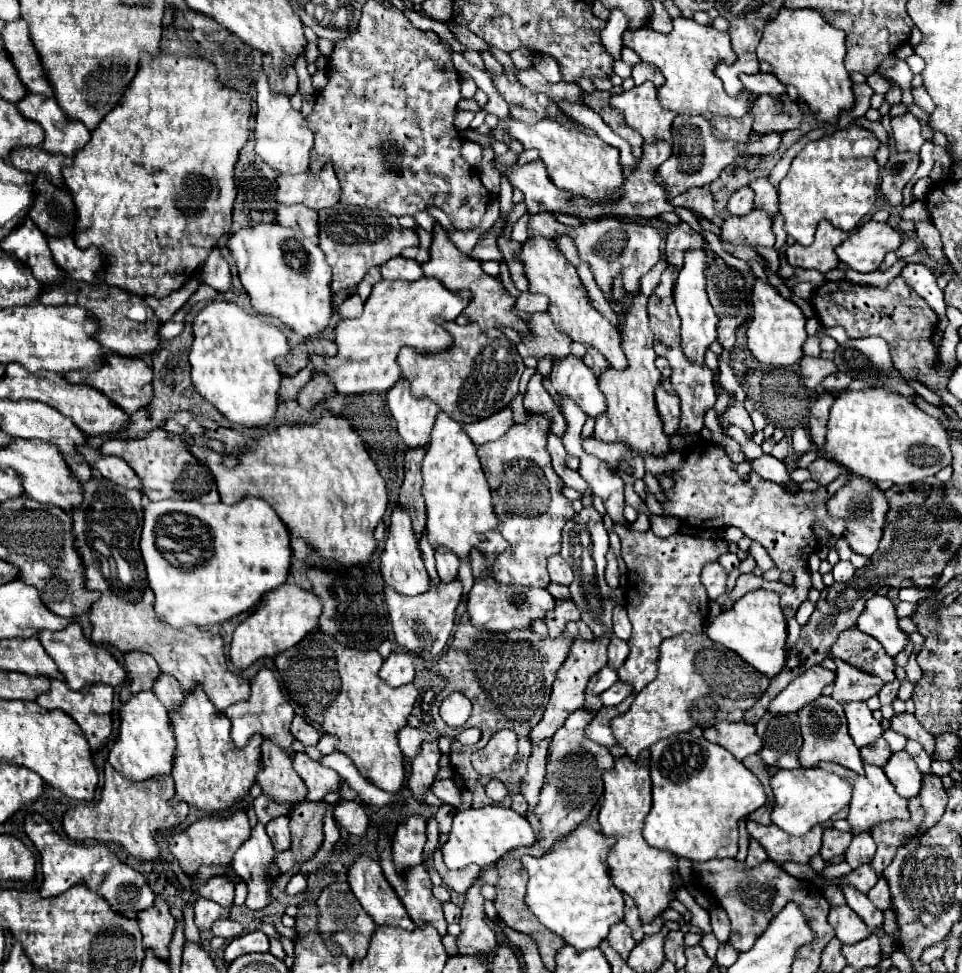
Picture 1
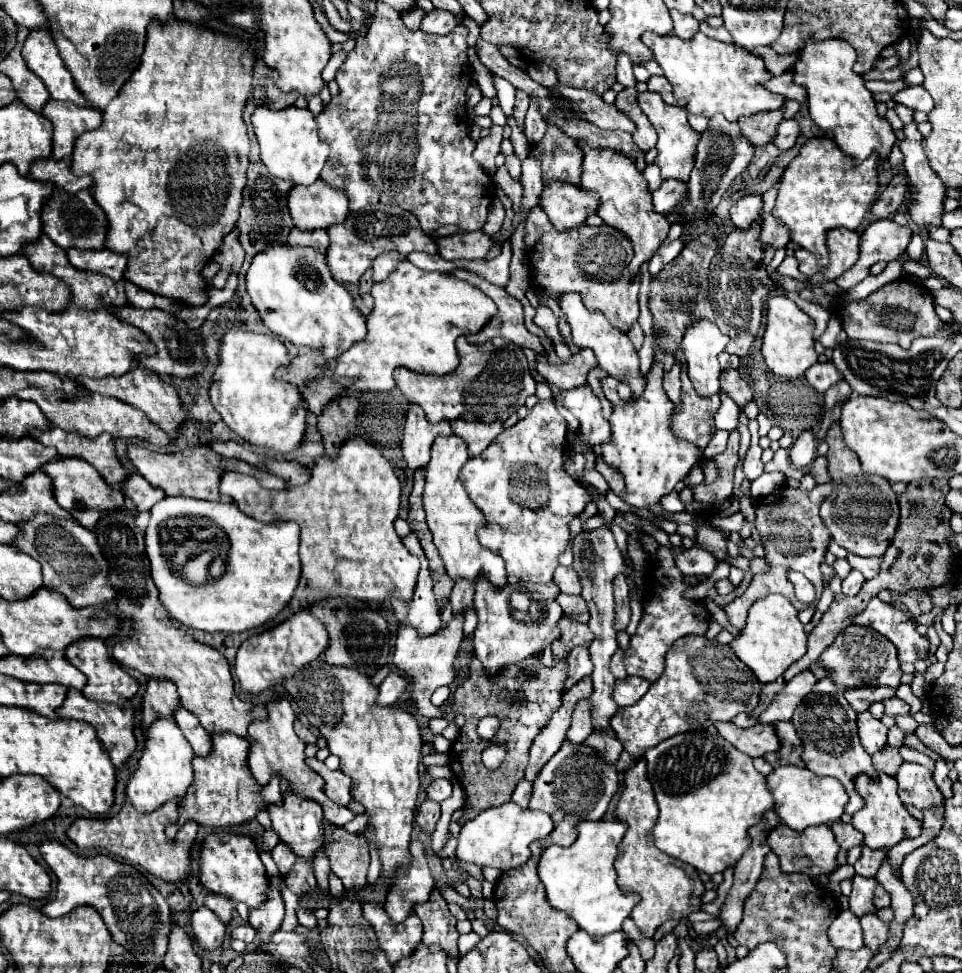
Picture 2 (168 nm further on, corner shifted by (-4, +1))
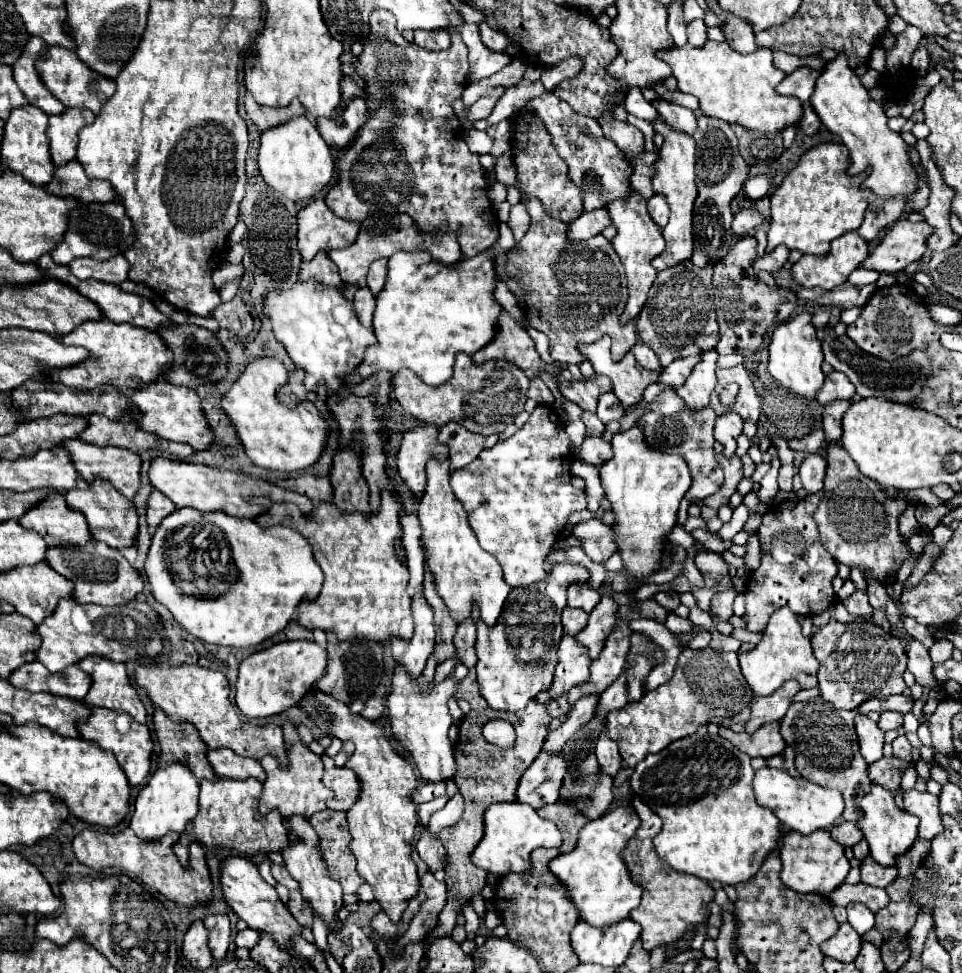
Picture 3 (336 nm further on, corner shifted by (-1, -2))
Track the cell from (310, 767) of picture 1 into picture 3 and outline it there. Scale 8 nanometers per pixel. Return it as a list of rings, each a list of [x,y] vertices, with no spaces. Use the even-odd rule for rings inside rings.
[[[323,756],[323,764],[325,764],[323,782],[325,782],[325,786],[329,786],[335,792],[331,810],[343,810],[343,808],[349,810],[361,794],[357,776],[353,774],[353,770],[349,770],[345,766],[341,766],[341,768],[335,766],[333,758],[329,758],[329,756]]]

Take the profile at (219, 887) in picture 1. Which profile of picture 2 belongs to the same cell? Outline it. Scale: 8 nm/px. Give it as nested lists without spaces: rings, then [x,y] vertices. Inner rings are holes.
[[[208,893],[204,905],[206,905],[208,909],[212,909],[216,915],[220,915],[220,919],[228,925],[228,923],[230,923],[230,917],[232,917],[232,911],[234,911],[234,907],[236,907],[236,901],[234,901],[234,899],[228,899],[228,895]]]

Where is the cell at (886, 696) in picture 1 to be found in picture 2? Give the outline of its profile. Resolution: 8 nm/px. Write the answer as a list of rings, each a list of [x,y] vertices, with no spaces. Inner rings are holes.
[[[892,697],[892,699],[884,701],[884,705],[886,705],[886,715],[892,715],[892,717],[894,715],[908,715],[908,711],[910,711],[908,703],[904,703],[898,697]]]

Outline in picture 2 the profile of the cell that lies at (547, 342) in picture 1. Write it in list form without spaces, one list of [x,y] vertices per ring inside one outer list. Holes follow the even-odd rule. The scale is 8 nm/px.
[[[580,349],[578,353],[572,355],[570,361],[564,361],[564,363],[556,365],[558,375],[552,379],[552,383],[560,389],[578,387],[578,385],[586,383],[586,375],[592,367],[596,367],[594,353],[590,349]]]

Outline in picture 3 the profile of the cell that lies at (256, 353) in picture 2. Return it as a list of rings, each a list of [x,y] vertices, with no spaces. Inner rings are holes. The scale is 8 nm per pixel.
[[[259,358],[247,366],[221,400],[251,462],[277,472],[295,472],[313,466],[323,454],[329,436],[329,424],[313,402],[301,402],[295,410],[289,410],[279,402],[277,392],[287,384],[287,378],[289,372],[279,360]]]

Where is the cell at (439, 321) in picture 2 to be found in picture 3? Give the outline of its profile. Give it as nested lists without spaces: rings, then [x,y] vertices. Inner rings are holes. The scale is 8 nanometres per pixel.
[[[397,252],[389,258],[389,276],[387,284],[377,296],[377,308],[373,316],[373,328],[377,344],[365,352],[363,364],[355,374],[347,376],[347,382],[359,384],[373,376],[379,370],[397,374],[407,368],[413,370],[429,386],[439,386],[447,382],[453,374],[455,356],[465,352],[467,356],[485,348],[497,336],[497,318],[503,306],[493,296],[497,284],[495,264],[487,258],[487,252],[477,254],[475,258],[463,258],[459,264],[441,264],[435,262],[429,252]]]

